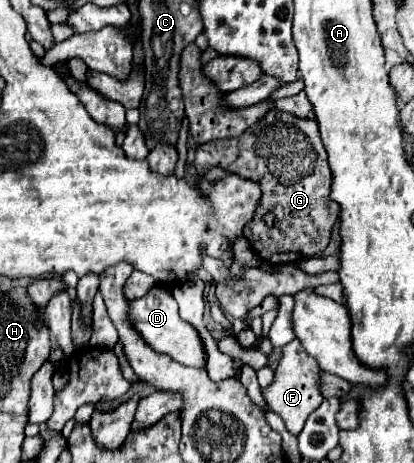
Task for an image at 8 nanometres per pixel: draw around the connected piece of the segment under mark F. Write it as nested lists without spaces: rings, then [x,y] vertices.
[[[294,339],[282,347],[282,357],[274,371],[274,381],[262,391],[268,407],[284,419],[288,431],[294,435],[298,435],[302,431],[308,415],[314,409],[318,409],[318,405],[324,401],[322,393],[320,393],[320,373],[322,371],[318,367],[318,363],[310,355],[306,355],[302,343],[298,343],[298,339]]]

